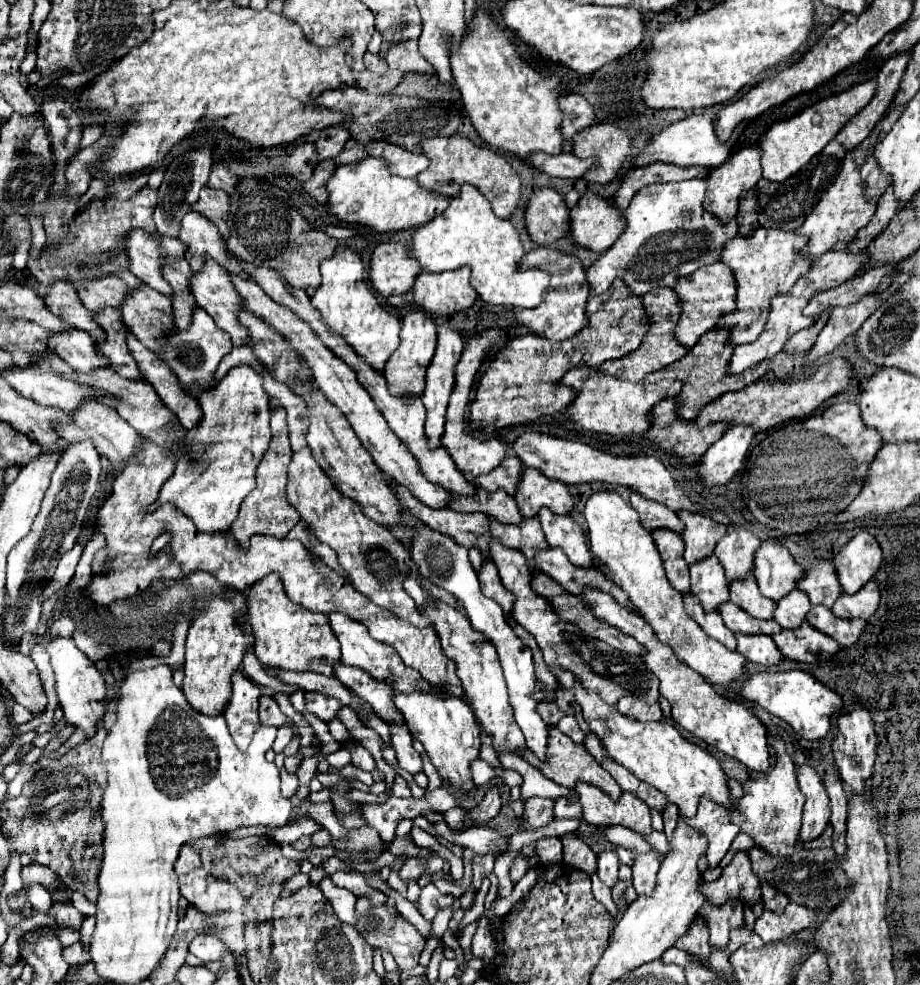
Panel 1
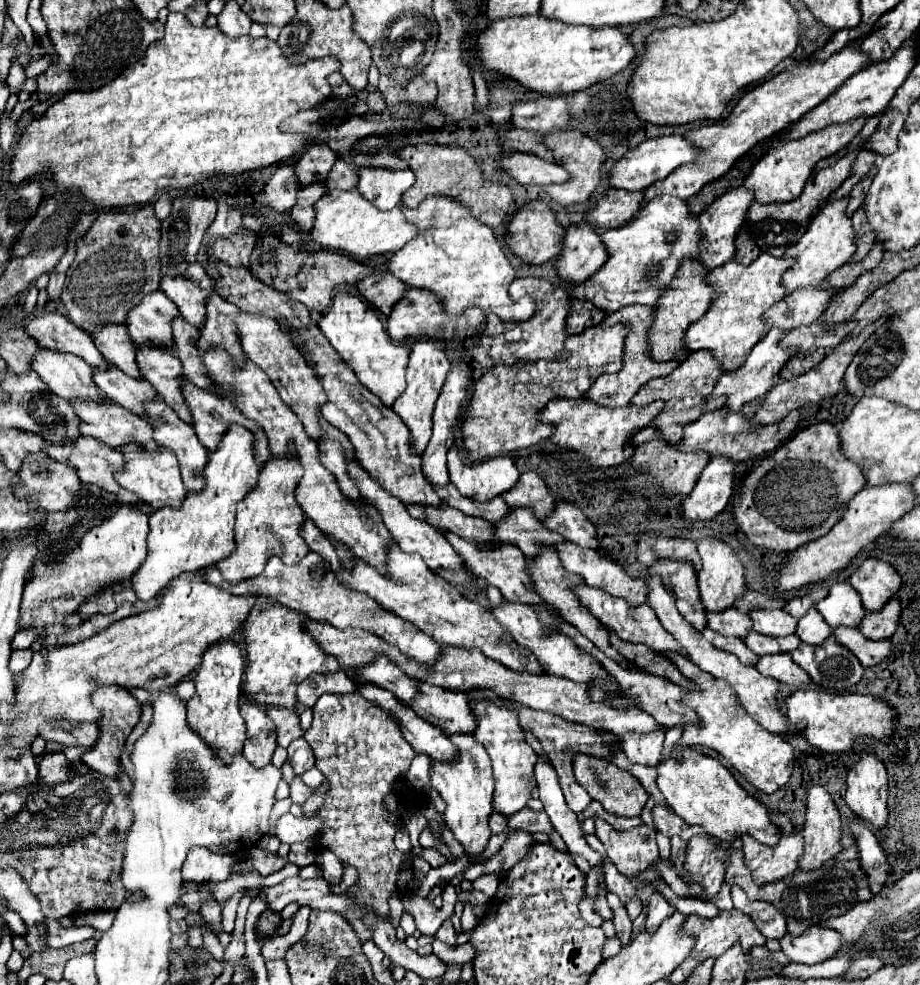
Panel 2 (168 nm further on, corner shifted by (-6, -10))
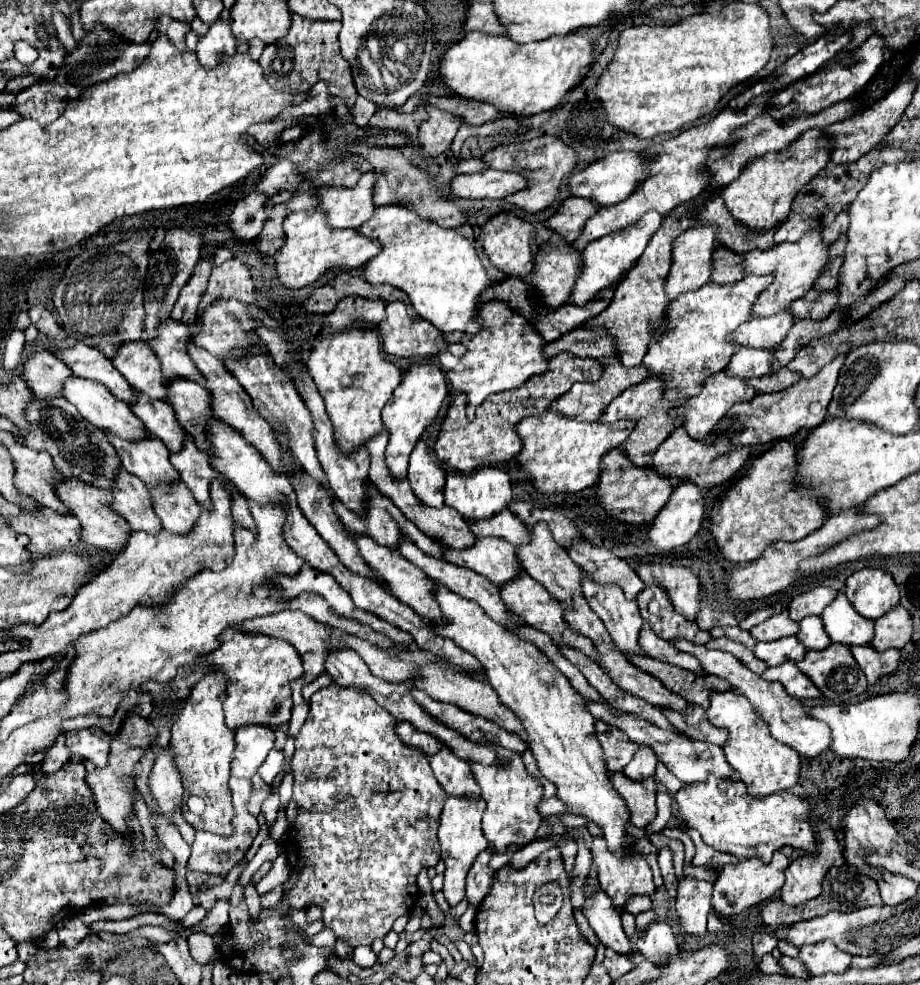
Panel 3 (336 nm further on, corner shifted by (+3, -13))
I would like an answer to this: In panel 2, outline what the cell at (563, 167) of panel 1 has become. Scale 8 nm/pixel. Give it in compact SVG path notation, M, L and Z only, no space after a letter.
M513 153L501 159L499 169L505 171L509 177L513 177L521 185L551 185L551 183L563 183L567 181L567 171L553 163L539 159L535 155L525 153Z

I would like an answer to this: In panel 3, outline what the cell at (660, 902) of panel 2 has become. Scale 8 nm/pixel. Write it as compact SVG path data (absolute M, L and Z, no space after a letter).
M654 920L646 930L642 930L642 934L636 940L636 948L644 958L648 958L654 964L662 964L662 960L668 954L678 952L678 944L666 920Z

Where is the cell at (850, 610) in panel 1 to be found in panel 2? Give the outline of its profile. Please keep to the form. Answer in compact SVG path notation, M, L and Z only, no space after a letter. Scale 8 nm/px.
M893 597L879 613L869 613L863 619L863 625L859 627L859 631L869 637L869 639L891 639L899 627L899 619L901 619L901 601L897 597Z

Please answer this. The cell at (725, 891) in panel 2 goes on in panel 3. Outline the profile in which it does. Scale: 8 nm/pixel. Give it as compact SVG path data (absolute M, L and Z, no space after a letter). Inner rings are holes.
M778 850L778 852L774 852L770 864L762 864L758 860L758 856L752 856L742 862L724 866L718 880L714 882L712 908L718 910L722 916L730 916L730 914L740 914L742 910L746 910L750 906L758 906L758 904L774 898L776 892L780 892L780 888L784 884L784 868L788 866L788 862L790 860ZM730 906L734 906L736 910L730 910Z

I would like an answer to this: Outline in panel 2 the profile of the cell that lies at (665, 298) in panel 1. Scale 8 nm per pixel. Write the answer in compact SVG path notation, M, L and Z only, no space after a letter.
M629 305L629 307L623 307L611 315L605 317L605 321L601 323L601 327L611 327L615 323L627 323L629 325L629 333L625 337L625 351L623 351L623 367L619 373L613 373L613 375L603 375L599 377L591 387L589 391L583 395L587 397L589 401L597 403L597 405L603 405L603 407L627 407L631 397L653 377L663 377L667 375L669 367L665 367L667 363L657 363L649 357L647 349L649 349L649 341L647 341L647 329L653 321L653 307L645 307L645 305Z

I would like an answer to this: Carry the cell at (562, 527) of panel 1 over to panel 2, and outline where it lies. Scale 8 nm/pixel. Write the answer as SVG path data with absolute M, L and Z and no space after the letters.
M565 541L563 545L559 545L557 549L561 561L563 561L563 567L571 573L577 573L585 579L585 583L589 587L597 587L605 593L611 593L613 597L621 597L625 601L629 601L631 605L643 605L647 601L647 583L641 581L641 579L635 579L631 577L629 573L623 571L621 565L613 563L609 557L605 557L603 553L595 551L595 549L585 549L585 547L577 547L575 543L569 543Z

